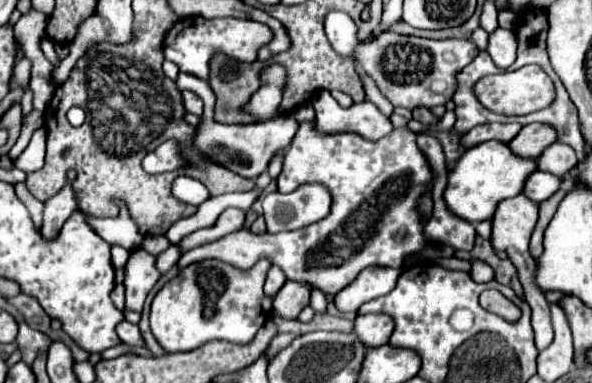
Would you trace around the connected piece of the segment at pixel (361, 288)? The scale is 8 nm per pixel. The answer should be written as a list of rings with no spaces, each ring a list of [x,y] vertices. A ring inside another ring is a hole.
[[[368,267],[338,295],[334,295],[334,305],[342,313],[358,313],[360,305],[390,293],[398,277],[400,277],[400,269]]]

